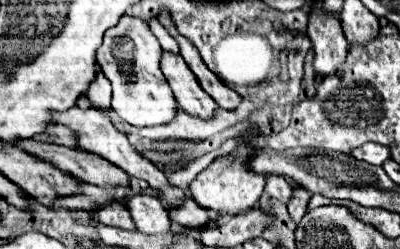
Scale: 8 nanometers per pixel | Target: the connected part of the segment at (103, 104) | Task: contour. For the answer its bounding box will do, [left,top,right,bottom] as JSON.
[86,72,112,110]

